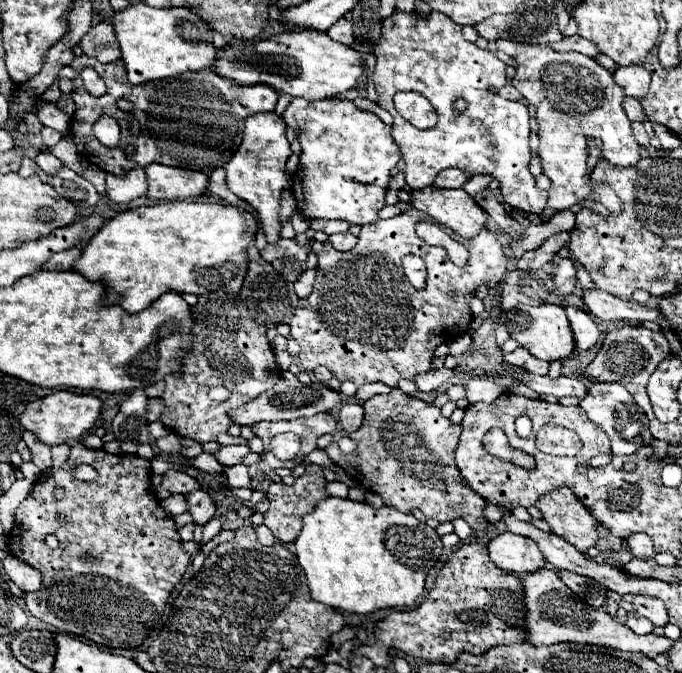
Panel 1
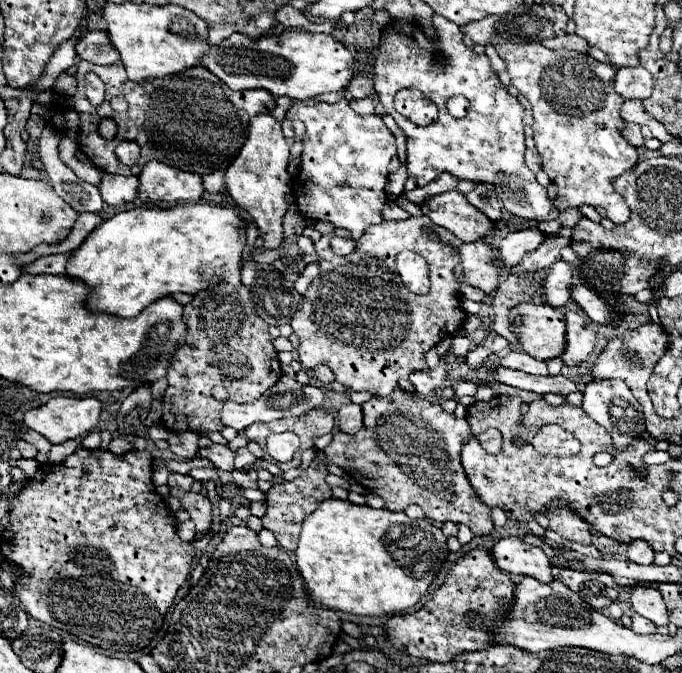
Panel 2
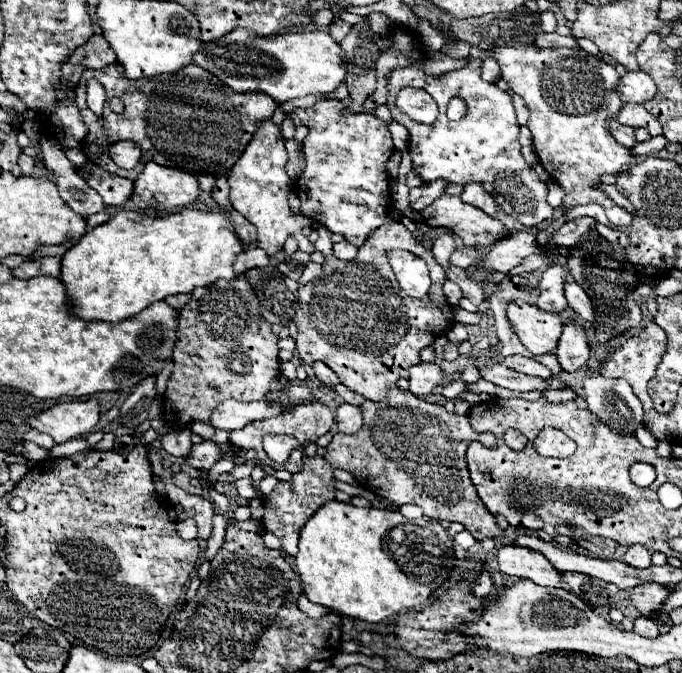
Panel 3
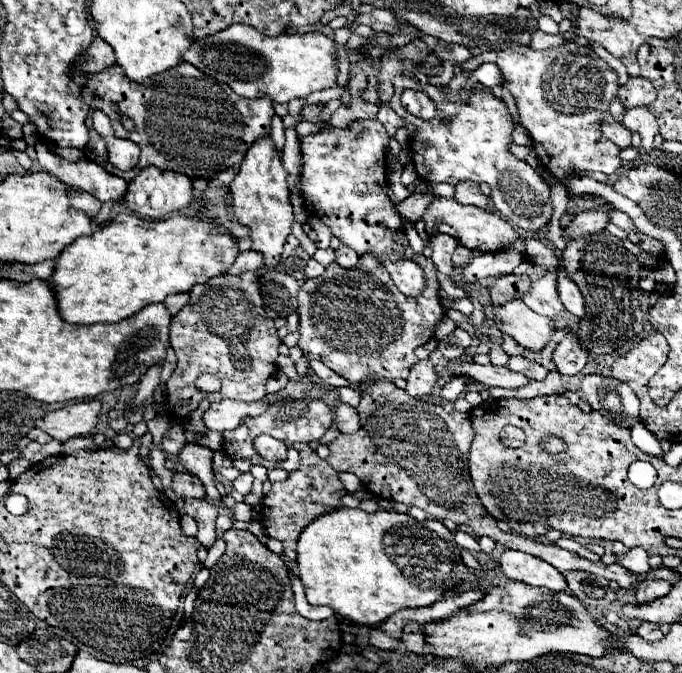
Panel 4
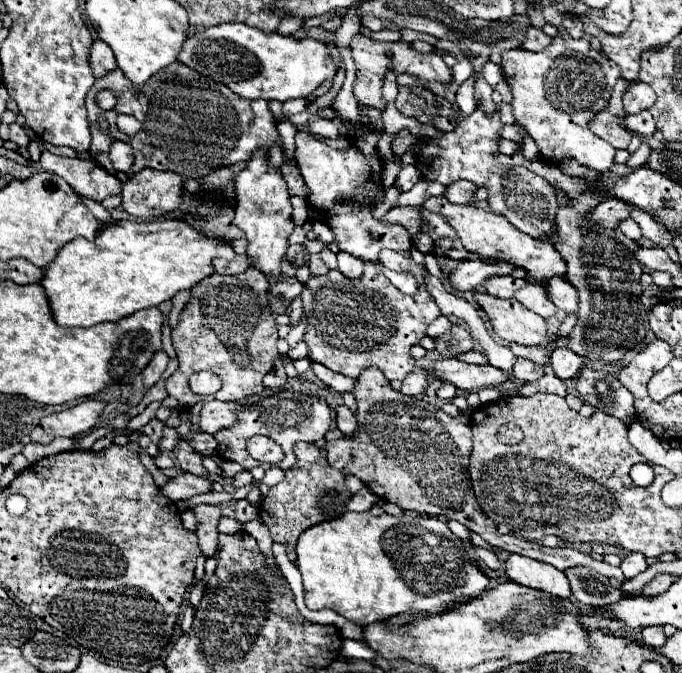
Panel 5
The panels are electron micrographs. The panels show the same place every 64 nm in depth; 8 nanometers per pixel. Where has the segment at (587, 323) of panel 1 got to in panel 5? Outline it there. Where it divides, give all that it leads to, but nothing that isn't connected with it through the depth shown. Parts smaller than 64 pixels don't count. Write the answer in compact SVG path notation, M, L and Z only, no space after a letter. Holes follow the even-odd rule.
M556 348L550 356L550 366L558 378L566 380L578 376L580 368L584 366L584 358L576 356L576 352L572 352L570 348Z

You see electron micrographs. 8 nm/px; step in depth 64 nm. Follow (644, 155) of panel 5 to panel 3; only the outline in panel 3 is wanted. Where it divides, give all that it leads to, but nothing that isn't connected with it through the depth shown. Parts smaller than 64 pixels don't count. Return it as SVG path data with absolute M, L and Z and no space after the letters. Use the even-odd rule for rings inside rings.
M624 104L622 110L620 110L620 114L618 114L618 122L634 126L634 128L644 126L652 136L660 136L662 134L660 122L652 114L648 114L642 104Z

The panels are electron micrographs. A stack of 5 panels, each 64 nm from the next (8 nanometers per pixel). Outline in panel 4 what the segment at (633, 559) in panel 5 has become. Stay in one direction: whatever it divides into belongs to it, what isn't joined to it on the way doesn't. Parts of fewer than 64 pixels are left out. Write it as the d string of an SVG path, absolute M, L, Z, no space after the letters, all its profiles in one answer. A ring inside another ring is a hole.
M632 548L632 550L628 550L628 552L622 556L620 564L622 564L626 570L630 570L630 572L640 574L640 572L648 572L648 570L650 570L648 558L650 558L650 556L648 556L648 552L644 552L644 548Z

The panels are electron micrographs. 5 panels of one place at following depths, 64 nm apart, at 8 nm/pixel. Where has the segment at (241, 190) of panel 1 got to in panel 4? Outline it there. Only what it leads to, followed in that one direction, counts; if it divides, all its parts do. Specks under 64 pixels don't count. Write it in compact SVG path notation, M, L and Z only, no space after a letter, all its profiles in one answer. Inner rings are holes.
M262 136L248 148L236 178L230 184L232 194L232 206L238 220L252 230L252 250L258 250L264 254L264 264L274 268L280 262L282 246L286 236L292 232L294 214L290 206L290 188L288 188L288 172L282 166L282 152L276 150L276 144L272 136Z

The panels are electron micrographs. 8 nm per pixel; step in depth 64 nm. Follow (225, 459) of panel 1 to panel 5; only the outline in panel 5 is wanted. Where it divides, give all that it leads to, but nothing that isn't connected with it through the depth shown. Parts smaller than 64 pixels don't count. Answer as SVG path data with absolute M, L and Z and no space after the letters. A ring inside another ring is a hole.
M180 440L178 442L178 446L174 450L174 456L176 456L176 460L178 460L178 464L180 464L182 470L208 478L208 472L206 472L204 464L202 464L204 456L200 452L196 452L186 440Z

